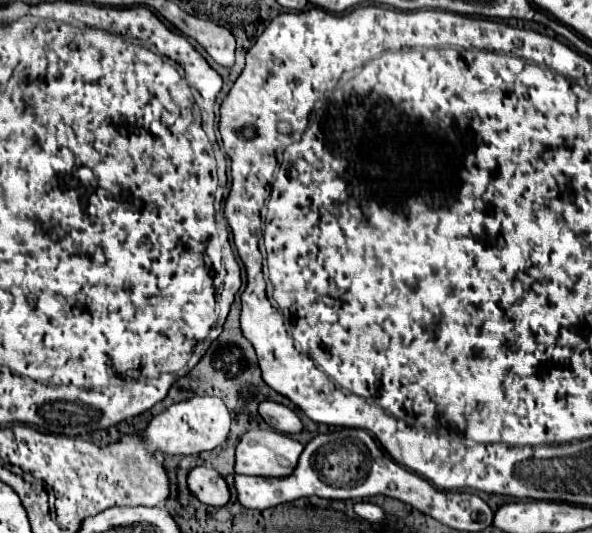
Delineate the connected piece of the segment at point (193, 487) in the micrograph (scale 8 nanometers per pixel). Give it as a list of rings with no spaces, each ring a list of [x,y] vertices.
[[[197,466],[187,474],[187,486],[191,494],[207,506],[225,506],[229,502],[229,490],[217,470]]]

